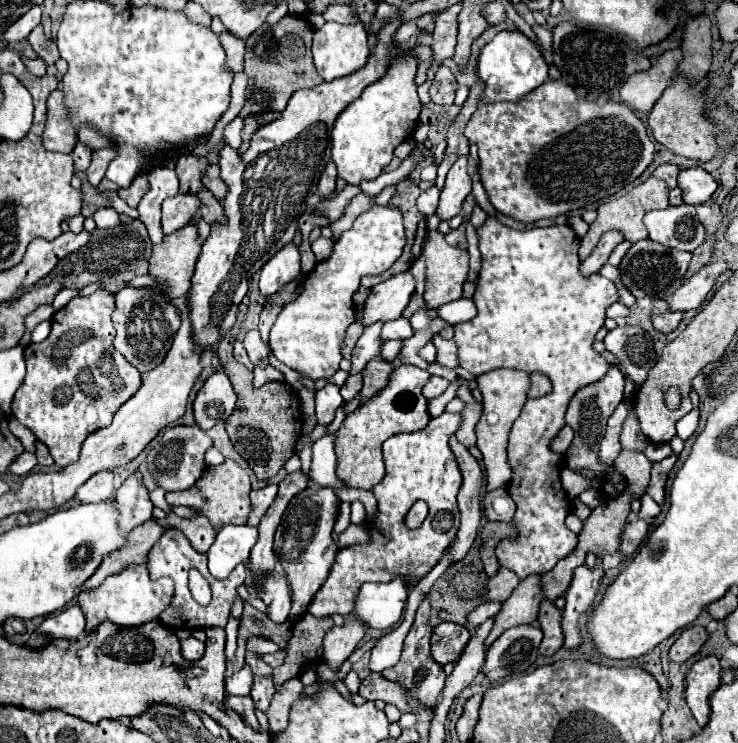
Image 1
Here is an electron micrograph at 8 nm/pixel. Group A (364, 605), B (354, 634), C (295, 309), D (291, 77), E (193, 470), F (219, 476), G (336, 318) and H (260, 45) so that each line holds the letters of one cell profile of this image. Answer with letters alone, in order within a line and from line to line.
A
B
C G
D H
E
F

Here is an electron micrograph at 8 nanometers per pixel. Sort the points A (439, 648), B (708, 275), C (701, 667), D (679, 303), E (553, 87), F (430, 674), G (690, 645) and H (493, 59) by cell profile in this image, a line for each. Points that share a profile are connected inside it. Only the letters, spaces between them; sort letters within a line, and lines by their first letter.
A
B D
C
E
F
G
H

